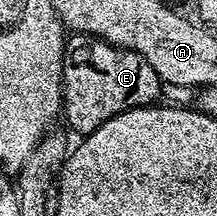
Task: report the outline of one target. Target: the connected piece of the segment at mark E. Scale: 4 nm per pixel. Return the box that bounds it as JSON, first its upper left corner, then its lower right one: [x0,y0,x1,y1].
[61,33,163,135]

